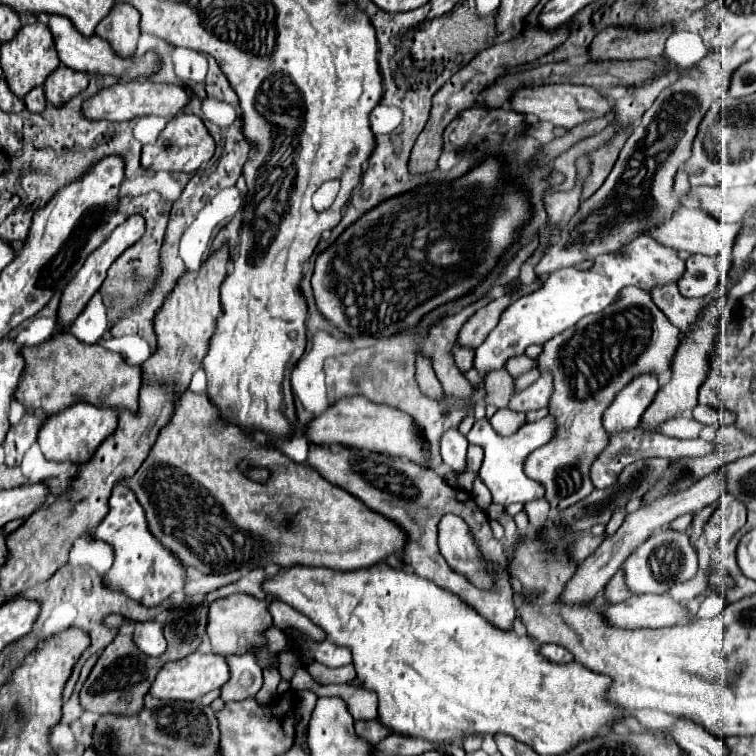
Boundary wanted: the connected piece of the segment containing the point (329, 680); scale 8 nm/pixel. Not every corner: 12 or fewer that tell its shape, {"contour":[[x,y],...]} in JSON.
{"contour":[[313,662],[305,670],[317,684],[343,684],[355,678],[353,664],[329,668]]}

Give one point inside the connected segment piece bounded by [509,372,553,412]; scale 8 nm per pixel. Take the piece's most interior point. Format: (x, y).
(537, 395)

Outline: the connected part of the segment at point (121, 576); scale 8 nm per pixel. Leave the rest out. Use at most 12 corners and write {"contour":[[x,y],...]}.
{"contour":[[117,482],[89,536],[113,548],[109,590],[147,608],[187,582],[149,532],[135,494]]}

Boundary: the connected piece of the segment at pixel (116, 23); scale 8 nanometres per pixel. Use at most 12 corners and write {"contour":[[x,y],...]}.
{"contour":[[117,4],[95,34],[117,56],[135,56],[139,12]]}

